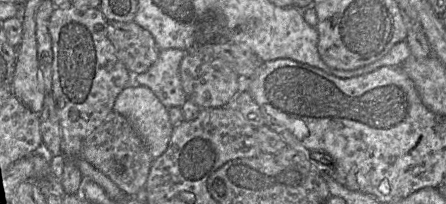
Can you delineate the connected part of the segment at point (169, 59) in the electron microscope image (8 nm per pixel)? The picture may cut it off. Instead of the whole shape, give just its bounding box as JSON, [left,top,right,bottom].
[130,49,189,108]

